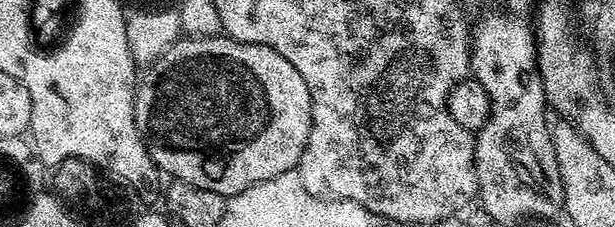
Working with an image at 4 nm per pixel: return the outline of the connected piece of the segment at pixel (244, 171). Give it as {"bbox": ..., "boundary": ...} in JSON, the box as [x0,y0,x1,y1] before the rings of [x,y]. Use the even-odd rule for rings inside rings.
{"bbox":[134,34,312,198],"boundary":[[[227,34],[211,36],[205,40],[194,40],[191,38],[181,38],[167,48],[164,53],[157,58],[155,64],[143,73],[142,79],[136,88],[136,105],[134,106],[134,118],[140,131],[140,138],[148,148],[148,153],[153,162],[156,163],[157,169],[164,172],[173,181],[181,180],[195,188],[210,190],[216,192],[219,196],[231,198],[242,190],[254,186],[258,182],[266,182],[283,172],[293,171],[299,165],[302,158],[302,150],[308,144],[308,135],[310,134],[310,122],[312,121],[312,103],[310,102],[310,90],[306,82],[302,82],[302,74],[282,58],[274,50],[270,50],[261,44],[247,44],[241,40],[233,40]]]}

